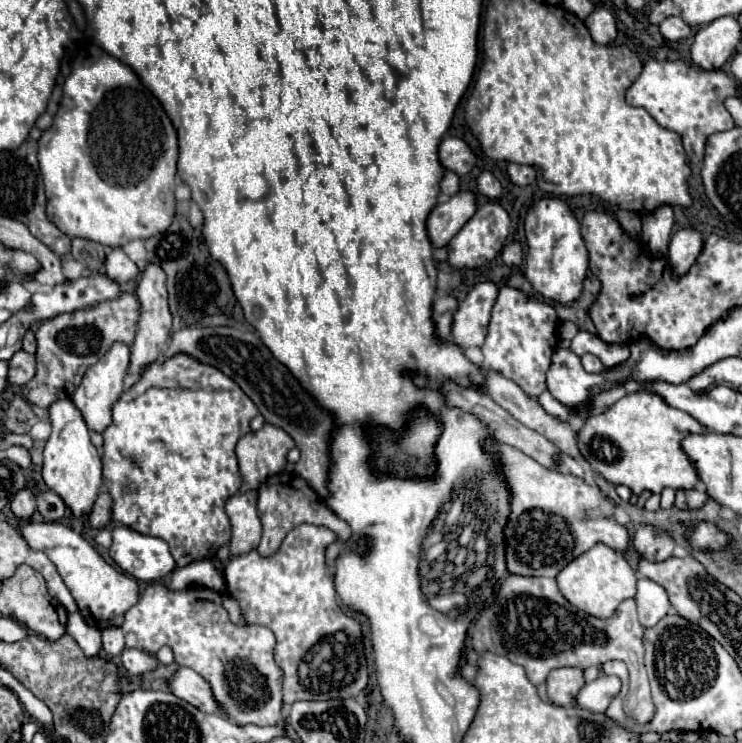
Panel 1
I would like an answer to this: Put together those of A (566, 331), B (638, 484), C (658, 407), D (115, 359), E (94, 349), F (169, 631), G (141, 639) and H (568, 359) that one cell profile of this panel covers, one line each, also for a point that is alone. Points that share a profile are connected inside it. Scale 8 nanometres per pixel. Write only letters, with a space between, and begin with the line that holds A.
A
B C
D
E
F G
H

